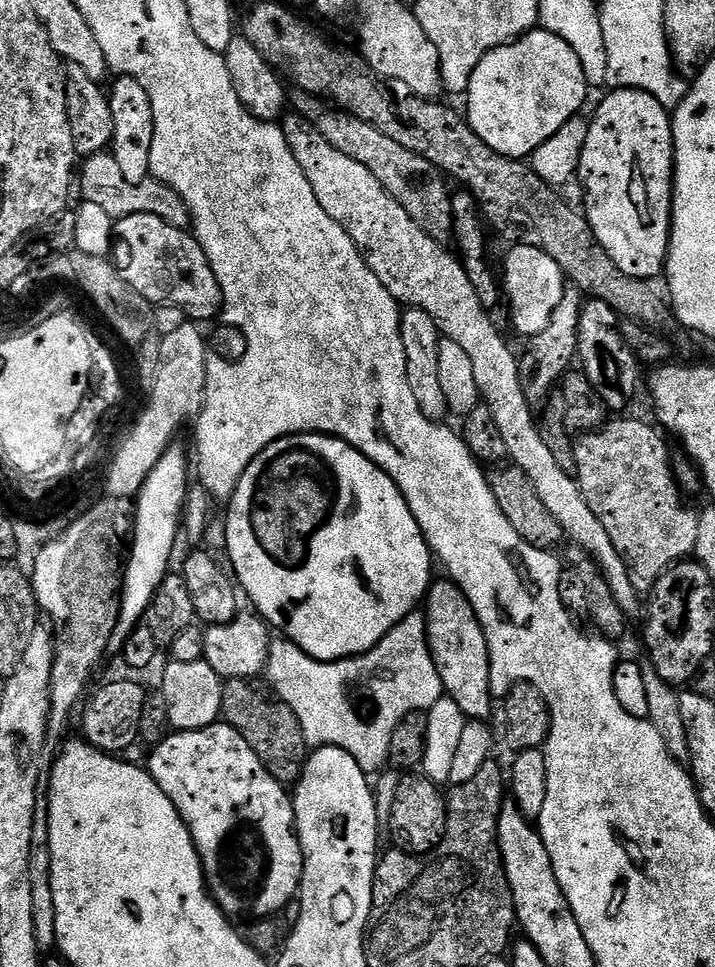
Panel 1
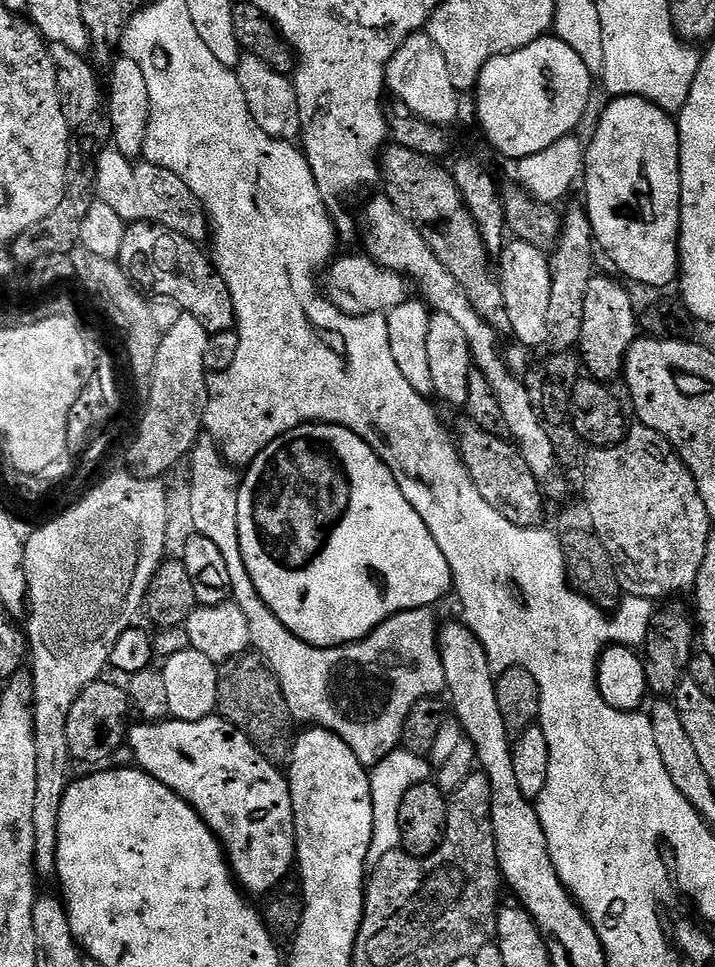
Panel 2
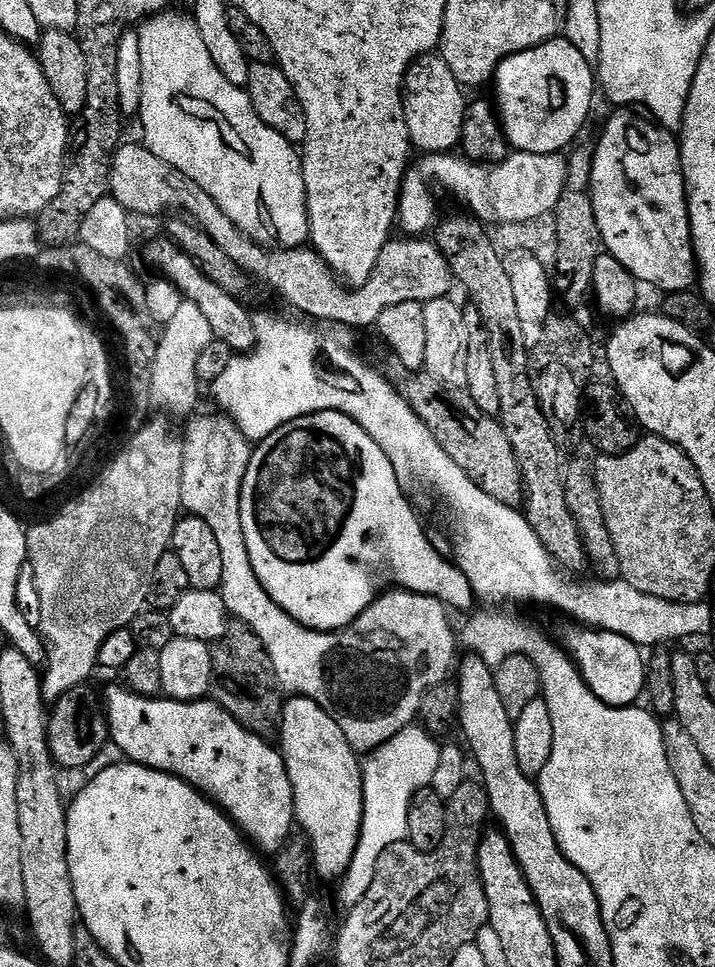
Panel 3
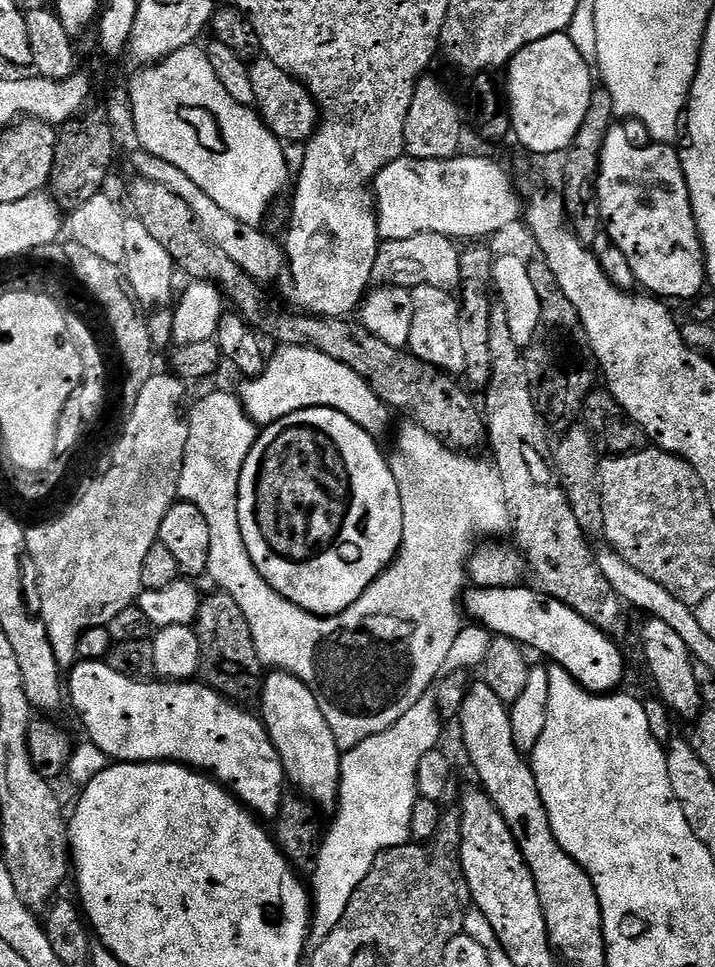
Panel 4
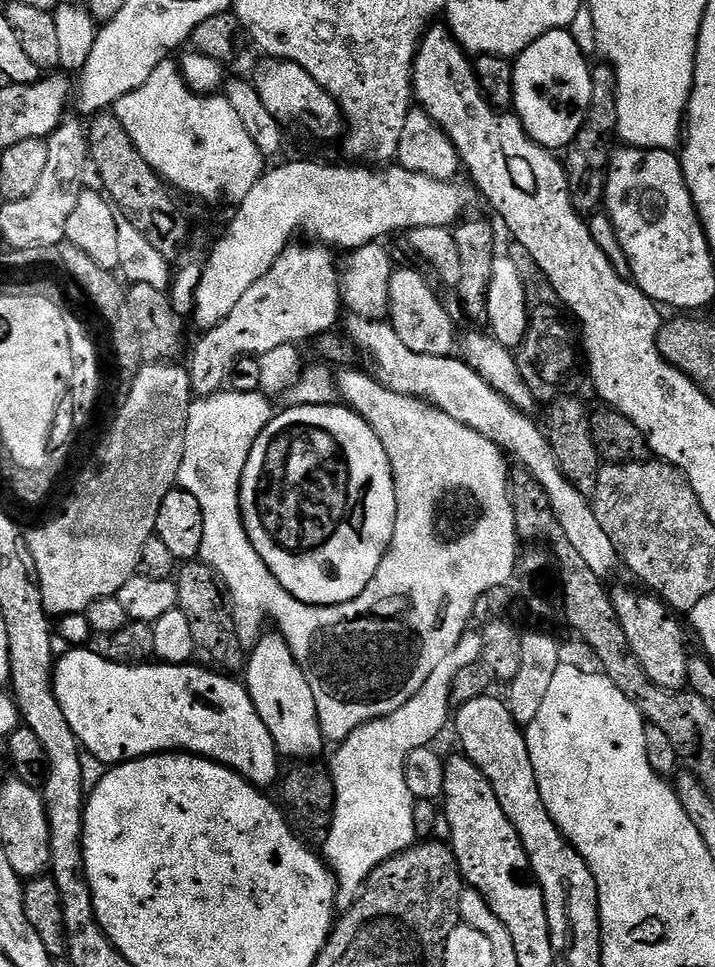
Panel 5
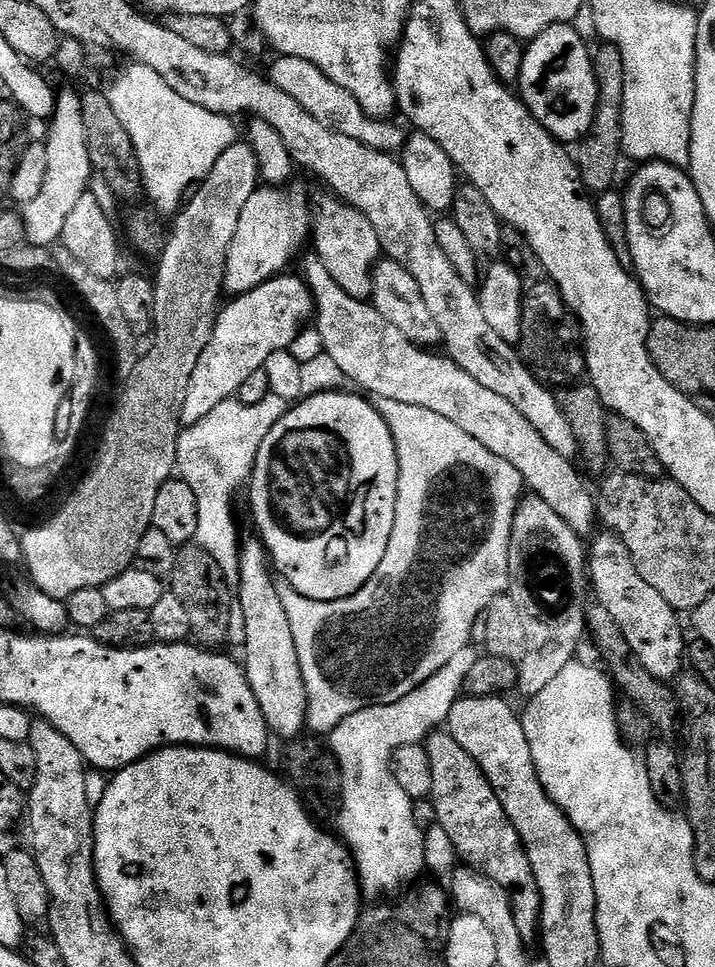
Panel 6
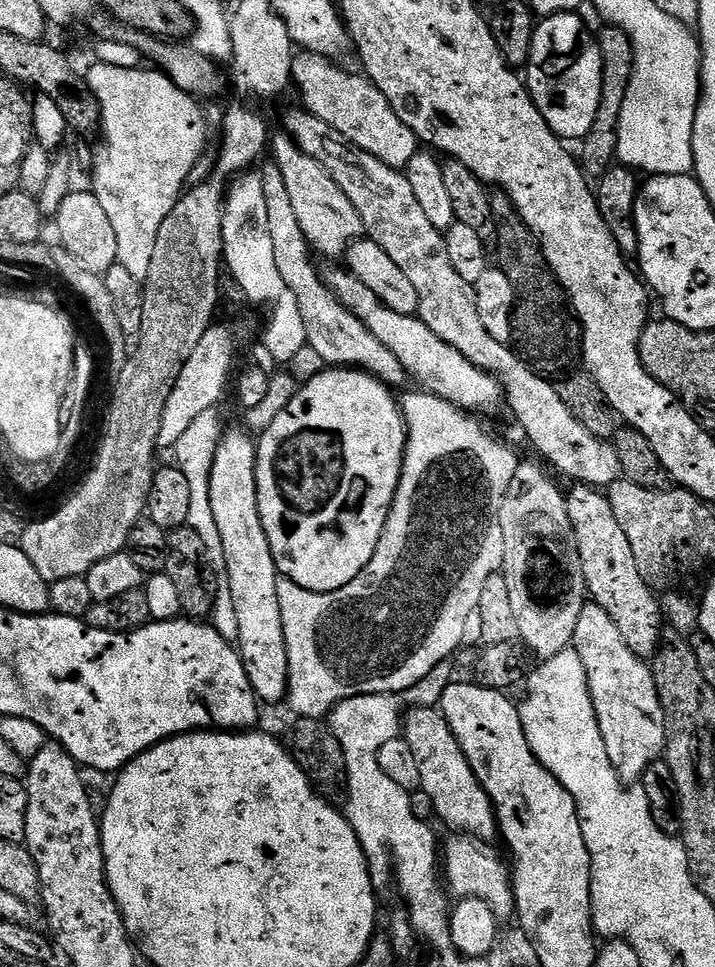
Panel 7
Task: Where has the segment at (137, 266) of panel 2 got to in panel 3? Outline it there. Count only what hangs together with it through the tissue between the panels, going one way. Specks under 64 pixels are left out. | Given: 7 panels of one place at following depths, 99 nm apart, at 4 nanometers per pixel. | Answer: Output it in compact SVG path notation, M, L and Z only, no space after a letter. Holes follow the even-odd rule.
M161 238L161 240L150 241L144 256L160 271L157 273L180 292L184 300L194 302L194 306L198 306L198 310L202 310L206 322L210 322L213 340L226 342L226 346L236 354L246 354L252 350L256 345L256 331L252 325L250 312L240 305L241 301L237 297L226 294L218 286L214 286L214 282L210 282L210 278L206 278L200 267L173 240Z

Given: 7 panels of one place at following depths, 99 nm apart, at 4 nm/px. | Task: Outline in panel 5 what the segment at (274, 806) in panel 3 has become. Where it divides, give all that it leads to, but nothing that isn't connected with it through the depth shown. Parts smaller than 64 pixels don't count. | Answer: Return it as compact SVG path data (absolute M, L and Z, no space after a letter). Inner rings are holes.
M76 646L68 650L61 660L59 657L55 661L54 687L62 714L66 716L70 730L74 730L81 749L89 757L92 755L94 759L101 760L104 766L125 764L128 760L141 760L144 756L158 756L161 752L186 752L233 768L239 776L261 790L268 790L272 783L275 785L281 775L282 760L274 746L274 738L270 738L266 722L258 718L258 710L247 687L223 671L196 662L115 664L87 647Z

